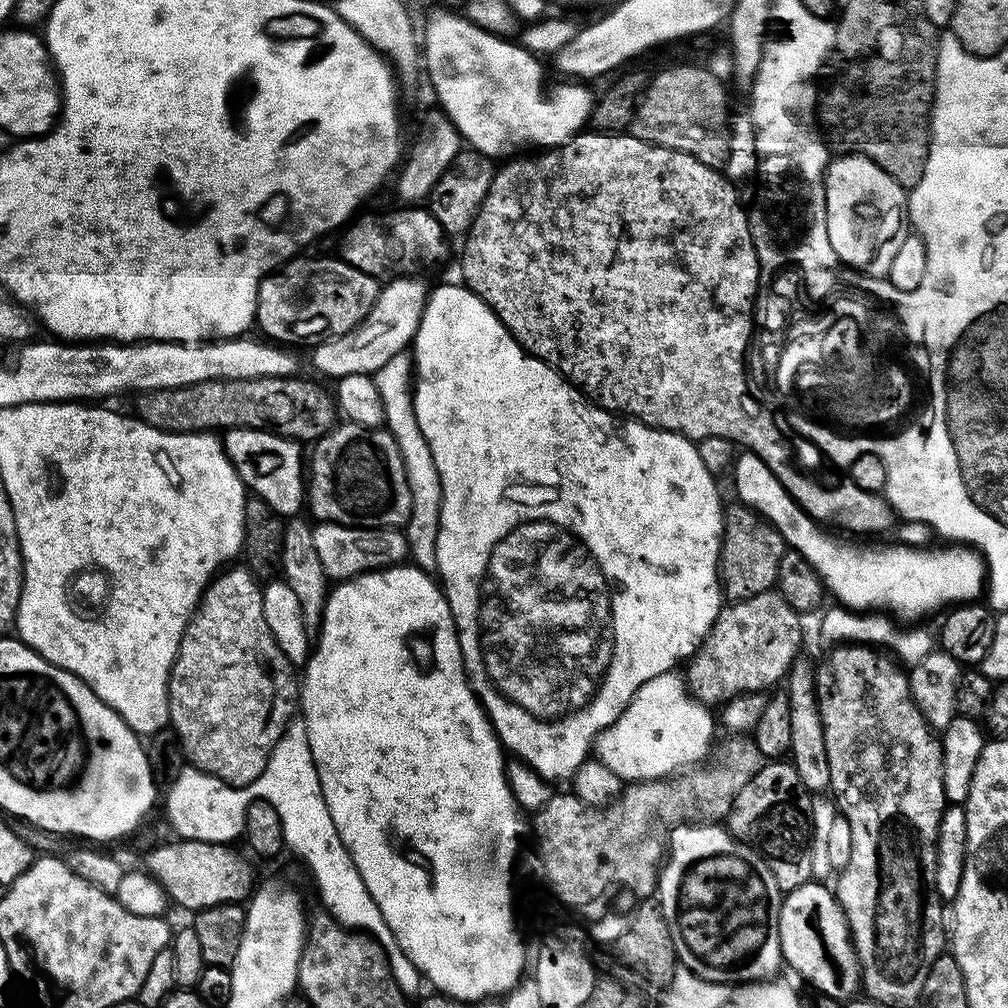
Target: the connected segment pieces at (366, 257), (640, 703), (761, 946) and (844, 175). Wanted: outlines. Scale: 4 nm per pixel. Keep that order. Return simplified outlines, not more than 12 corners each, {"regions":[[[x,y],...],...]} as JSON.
{"regions":[[[424,206],[357,215],[339,259],[377,282],[403,277],[446,233]],[[669,670],[596,737],[621,782],[703,765],[716,724]],[[716,822],[667,837],[654,900],[708,984],[782,968],[782,893]],[[870,158],[824,173],[841,265],[887,277],[910,235],[908,192]]]}

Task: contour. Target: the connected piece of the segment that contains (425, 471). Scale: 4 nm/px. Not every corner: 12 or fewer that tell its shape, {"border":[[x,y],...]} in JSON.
{"border":[[410,362],[377,373],[411,490],[413,565],[437,571],[440,473],[412,410]]}

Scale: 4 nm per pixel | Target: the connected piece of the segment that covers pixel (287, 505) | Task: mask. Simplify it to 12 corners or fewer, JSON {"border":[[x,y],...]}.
{"border":[[230,428],[224,451],[245,489],[281,518],[306,504],[301,445]]}

